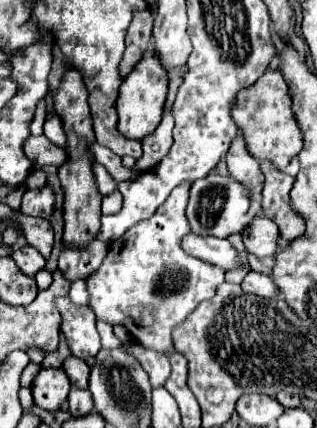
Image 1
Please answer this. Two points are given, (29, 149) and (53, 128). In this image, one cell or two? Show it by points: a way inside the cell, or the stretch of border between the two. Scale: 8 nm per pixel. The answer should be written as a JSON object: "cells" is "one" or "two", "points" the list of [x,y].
{"cells":"two","points":[[44,134],[46,137],[49,137],[53,142],[55,142],[55,144],[59,144],[59,146],[65,148]]}

